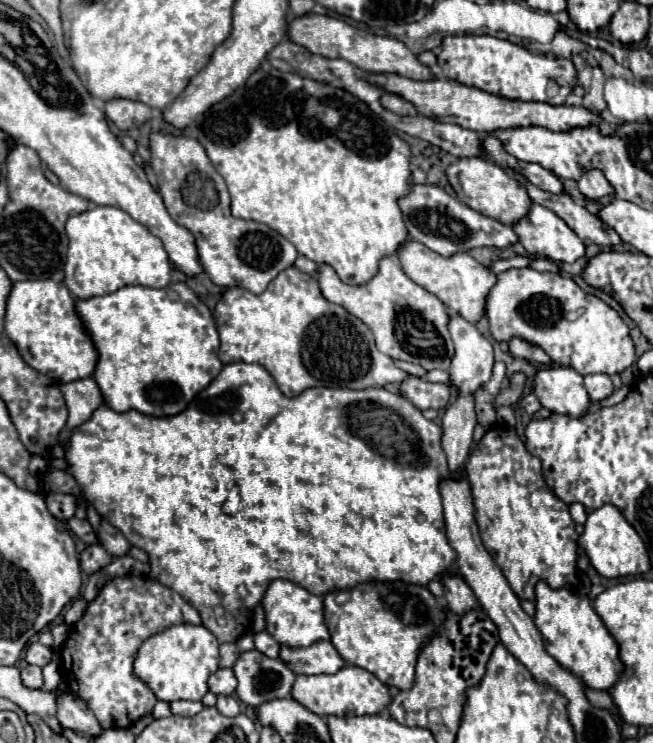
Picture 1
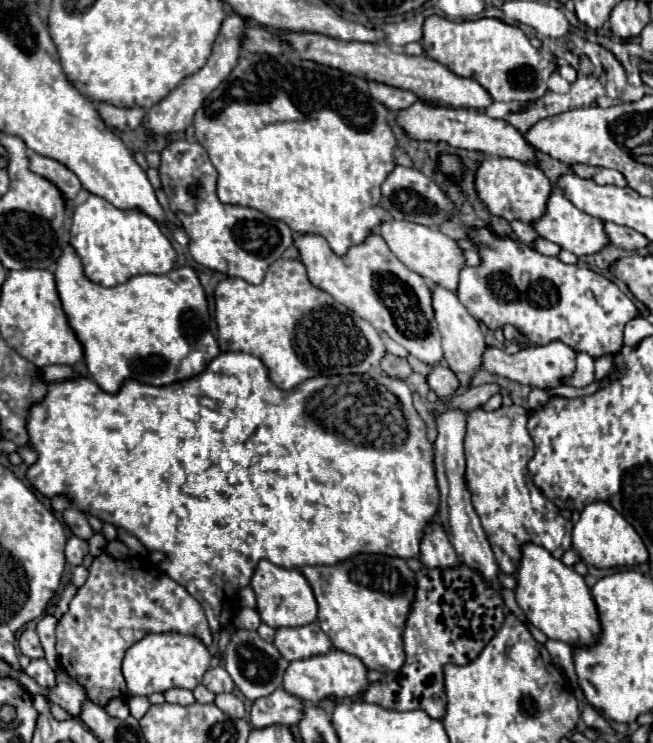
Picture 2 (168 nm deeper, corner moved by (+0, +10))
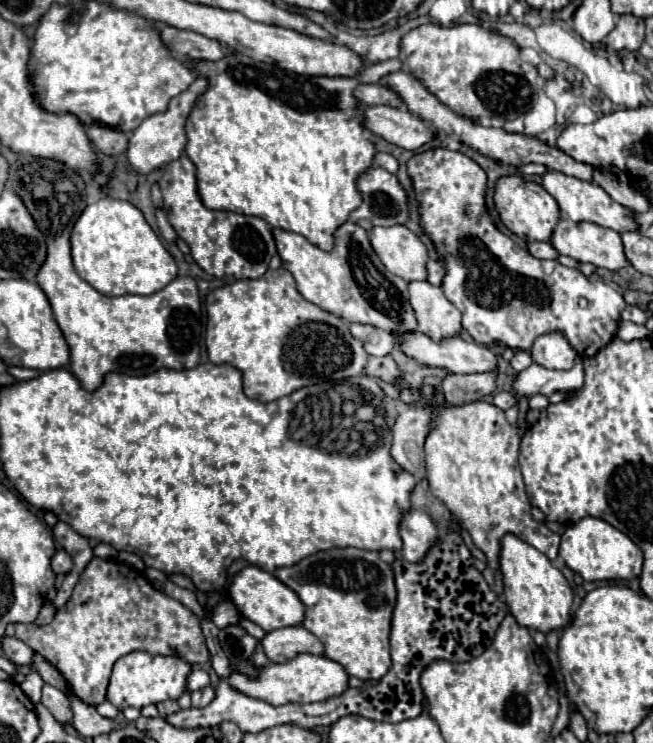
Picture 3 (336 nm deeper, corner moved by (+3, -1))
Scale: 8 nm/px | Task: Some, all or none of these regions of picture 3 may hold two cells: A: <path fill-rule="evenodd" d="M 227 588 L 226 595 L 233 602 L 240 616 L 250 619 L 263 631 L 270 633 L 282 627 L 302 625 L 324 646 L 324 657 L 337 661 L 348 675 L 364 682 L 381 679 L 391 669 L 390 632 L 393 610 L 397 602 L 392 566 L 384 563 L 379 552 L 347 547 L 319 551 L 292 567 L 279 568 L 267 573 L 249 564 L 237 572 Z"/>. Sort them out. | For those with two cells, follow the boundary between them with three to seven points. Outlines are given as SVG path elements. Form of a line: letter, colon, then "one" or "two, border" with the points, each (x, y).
A: two, border (271, 574), (274, 574), (284, 582), (298, 596), (304, 606), (302, 624)

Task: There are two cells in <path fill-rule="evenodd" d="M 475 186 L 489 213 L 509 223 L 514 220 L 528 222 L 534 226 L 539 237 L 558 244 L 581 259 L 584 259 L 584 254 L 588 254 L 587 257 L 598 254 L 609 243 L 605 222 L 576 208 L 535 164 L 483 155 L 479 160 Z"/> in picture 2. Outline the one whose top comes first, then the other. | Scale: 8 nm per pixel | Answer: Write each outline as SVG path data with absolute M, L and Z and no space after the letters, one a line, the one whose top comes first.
M483 155L479 160L475 186L489 213L502 217L509 223L520 220L532 225L546 213L549 196L555 189L551 180L537 165L489 155Z
M555 187L549 196L546 213L540 217L540 220L534 222L533 226L539 237L550 240L550 242L558 244L564 250L573 252L579 258L584 259L584 254L588 254L587 257L591 257L594 254L598 254L608 245L609 239L605 232L604 224L605 222L600 220L600 218L590 216L583 210L576 208L564 196L562 191Z

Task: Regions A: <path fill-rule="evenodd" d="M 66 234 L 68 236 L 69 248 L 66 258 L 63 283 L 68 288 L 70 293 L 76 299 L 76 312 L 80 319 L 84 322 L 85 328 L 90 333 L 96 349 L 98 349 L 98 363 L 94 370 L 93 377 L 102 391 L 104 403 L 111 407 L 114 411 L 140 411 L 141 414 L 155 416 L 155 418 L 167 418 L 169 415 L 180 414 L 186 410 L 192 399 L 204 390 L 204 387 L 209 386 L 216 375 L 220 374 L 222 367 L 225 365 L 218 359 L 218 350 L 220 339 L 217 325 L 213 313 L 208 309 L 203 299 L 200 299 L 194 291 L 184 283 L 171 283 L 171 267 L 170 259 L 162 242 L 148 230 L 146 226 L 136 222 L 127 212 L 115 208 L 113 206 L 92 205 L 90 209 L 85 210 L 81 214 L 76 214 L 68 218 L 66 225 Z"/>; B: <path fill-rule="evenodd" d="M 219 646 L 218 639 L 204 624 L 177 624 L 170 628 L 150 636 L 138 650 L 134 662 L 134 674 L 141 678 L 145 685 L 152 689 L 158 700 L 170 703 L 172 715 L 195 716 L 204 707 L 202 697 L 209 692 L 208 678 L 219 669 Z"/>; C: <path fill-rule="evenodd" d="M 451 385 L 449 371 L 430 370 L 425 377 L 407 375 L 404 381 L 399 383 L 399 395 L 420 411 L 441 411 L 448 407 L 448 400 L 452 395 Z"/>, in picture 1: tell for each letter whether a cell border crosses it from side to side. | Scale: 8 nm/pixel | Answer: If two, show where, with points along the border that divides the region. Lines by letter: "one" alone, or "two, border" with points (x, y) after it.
A: two, border (171, 283), (158, 288), (128, 284), (109, 293), (93, 295), (86, 299), (76, 299)
B: two, border (200, 701), (176, 699), (170, 703)
C: two, border (422, 378), (432, 382), (445, 383), (450, 387)

